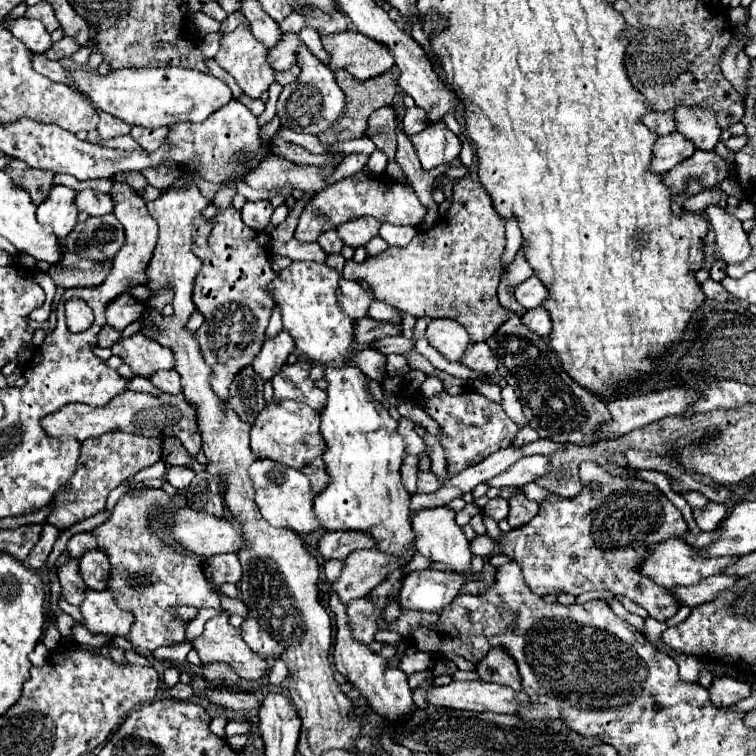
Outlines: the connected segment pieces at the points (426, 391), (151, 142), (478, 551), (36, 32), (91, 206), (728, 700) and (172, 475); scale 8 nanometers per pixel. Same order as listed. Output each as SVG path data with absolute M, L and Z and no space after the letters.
M429 375L423 383L421 383L421 389L423 389L423 397L433 397L433 393L439 393L443 389L443 383L439 377L435 375Z
M133 127L131 129L131 137L147 153L151 153L151 151L161 147L161 141L165 139L165 133L167 133L167 129L141 129L141 127Z
M483 535L483 537L475 537L469 545L469 551L473 555L481 555L481 557L491 557L493 551L497 551L497 545L493 543L493 539L489 535Z
M19 17L15 21L11 21L7 25L7 29L21 41L25 41L25 45L29 45L31 51L35 53L43 53L51 47L51 35L47 33L45 25L41 25L41 21L37 19L27 19L27 17Z
M85 189L85 191L77 193L75 203L77 203L79 211L85 211L89 215L107 215L107 213L113 213L113 199L111 199L109 193Z
M713 677L713 683L709 685L709 699L713 705L717 707L729 707L729 705L735 705L737 701L745 699L751 695L751 689L749 689L749 683L741 683L733 677Z
M169 467L165 473L165 481L169 481L175 489L187 489L193 477L195 473L189 467Z

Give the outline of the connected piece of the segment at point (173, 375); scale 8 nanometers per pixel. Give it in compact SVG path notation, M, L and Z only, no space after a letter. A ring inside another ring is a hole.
M169 369L169 371L157 371L149 377L149 381L159 389L159 391L165 391L165 393L173 393L177 395L181 391L181 383L179 383L179 377L177 377L177 371Z

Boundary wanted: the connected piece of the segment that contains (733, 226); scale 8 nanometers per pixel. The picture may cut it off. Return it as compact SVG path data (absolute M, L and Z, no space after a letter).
M717 205L705 207L703 213L717 233L715 257L725 263L745 261L751 253L751 245L747 241L747 233L741 227L741 221Z

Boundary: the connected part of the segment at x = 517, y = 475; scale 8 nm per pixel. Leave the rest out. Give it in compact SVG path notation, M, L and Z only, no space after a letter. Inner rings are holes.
M543 455L521 457L505 473L499 473L497 477L489 479L487 485L499 487L499 489L501 487L523 487L523 485L535 481L537 477L541 477L541 473L545 473L545 469L549 469L549 459Z

